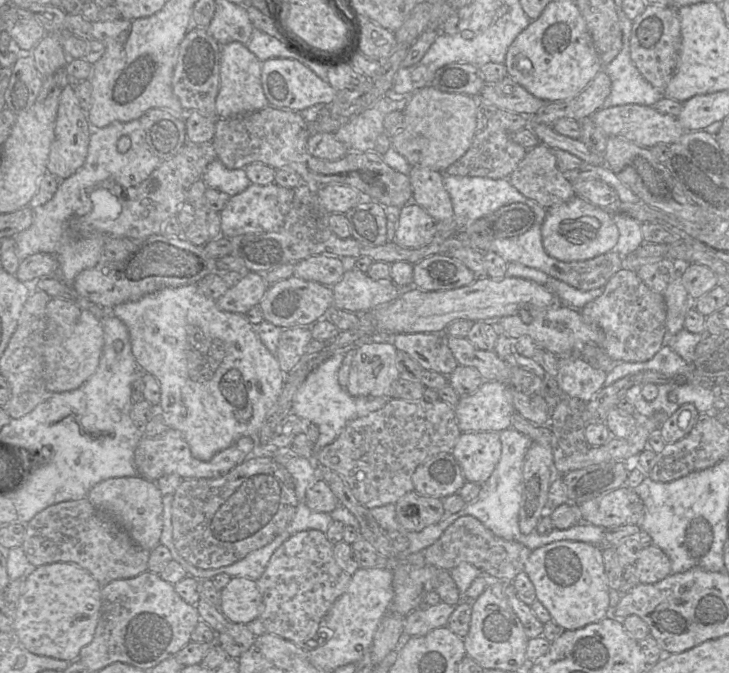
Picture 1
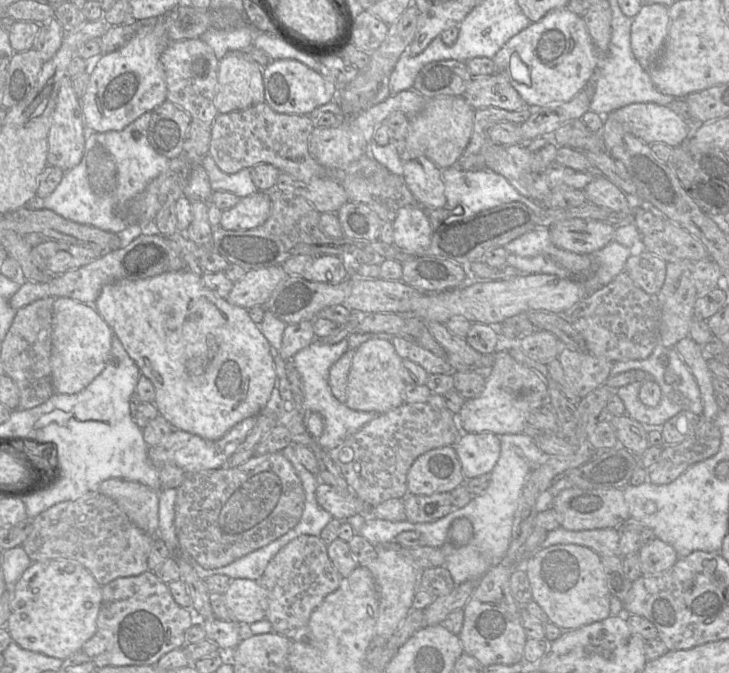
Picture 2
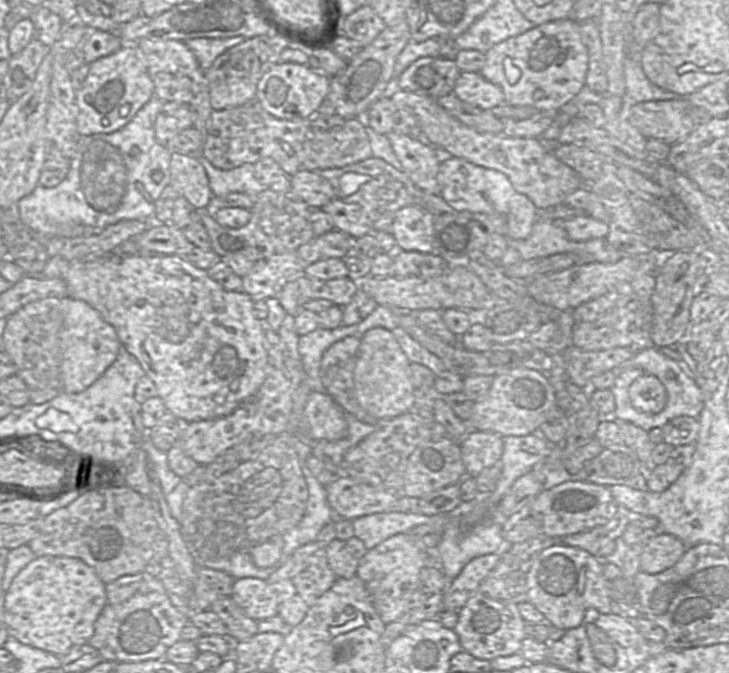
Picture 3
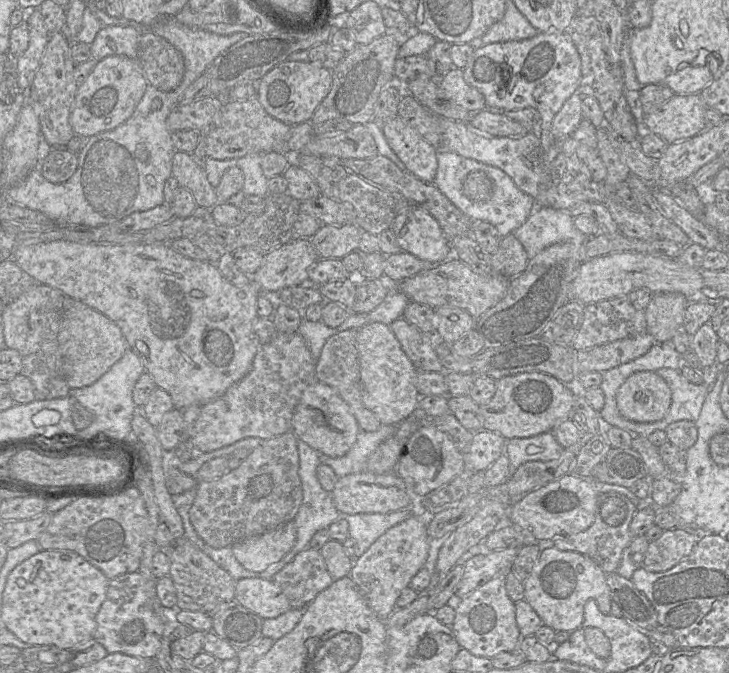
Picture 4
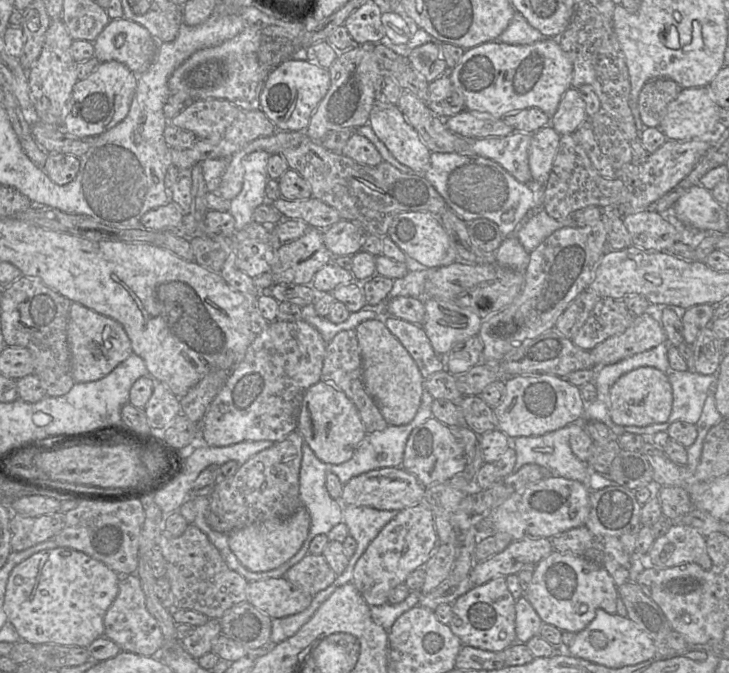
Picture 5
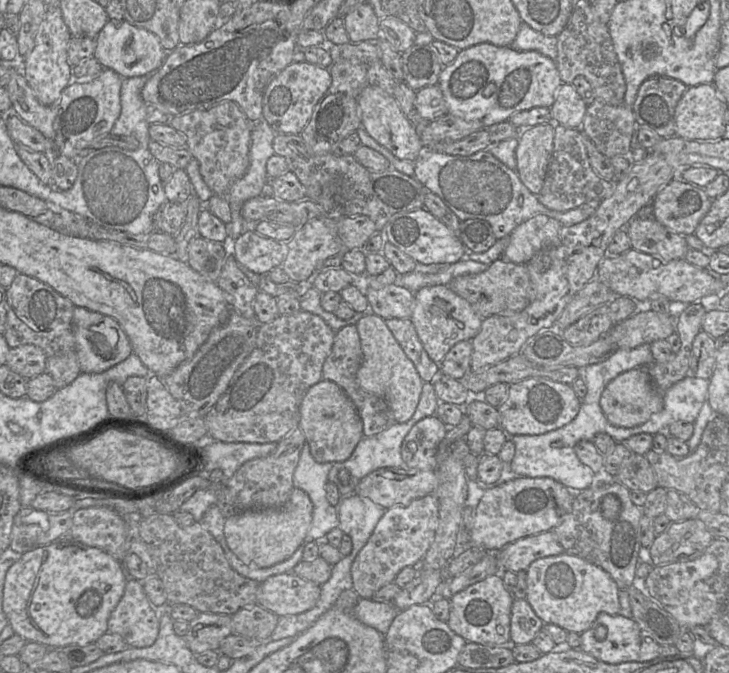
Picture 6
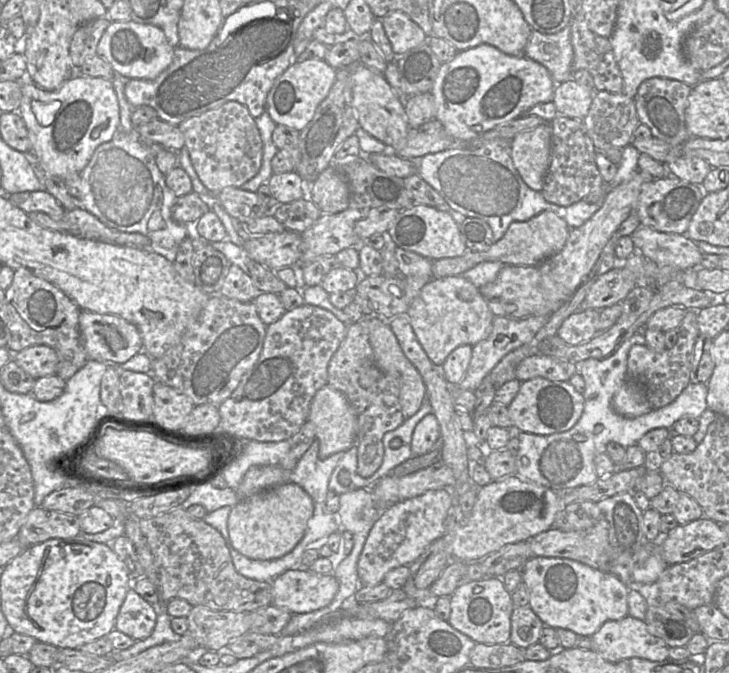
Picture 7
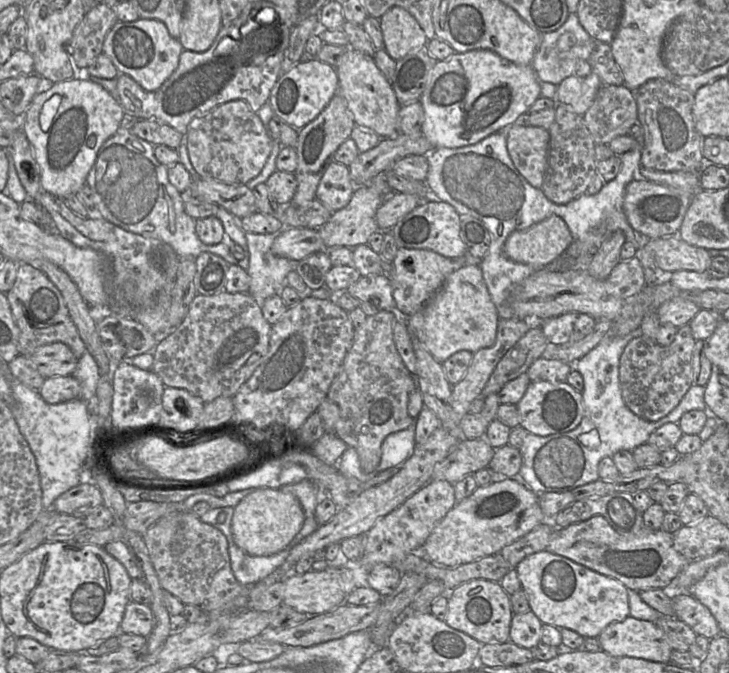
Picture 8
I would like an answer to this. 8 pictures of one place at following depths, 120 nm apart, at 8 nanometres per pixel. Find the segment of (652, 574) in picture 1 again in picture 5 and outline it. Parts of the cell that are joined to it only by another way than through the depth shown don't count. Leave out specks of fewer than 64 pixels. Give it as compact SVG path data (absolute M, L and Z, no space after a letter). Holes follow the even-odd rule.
M672 525L649 549L644 568L670 568L686 563L696 563L703 569L712 567L706 537L693 527Z

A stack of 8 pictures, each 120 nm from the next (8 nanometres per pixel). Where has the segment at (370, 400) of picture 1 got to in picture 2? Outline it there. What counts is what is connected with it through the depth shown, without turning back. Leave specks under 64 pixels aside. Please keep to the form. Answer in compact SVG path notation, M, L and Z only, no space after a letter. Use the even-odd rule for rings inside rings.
M315 339L292 358L293 366L299 372L302 379L306 411L308 413L319 413L323 417L324 429L317 442L324 450L335 448L379 415L377 412L350 409L346 404L338 401L331 392L328 383L330 368L348 349L347 339L343 339L336 344L324 344L319 339Z

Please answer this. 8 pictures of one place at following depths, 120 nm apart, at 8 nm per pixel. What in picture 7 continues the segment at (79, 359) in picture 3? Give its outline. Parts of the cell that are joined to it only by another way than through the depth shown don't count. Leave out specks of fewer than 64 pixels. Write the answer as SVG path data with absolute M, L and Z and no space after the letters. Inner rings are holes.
M81 310L79 331L88 359L121 365L143 351L138 329L119 316Z

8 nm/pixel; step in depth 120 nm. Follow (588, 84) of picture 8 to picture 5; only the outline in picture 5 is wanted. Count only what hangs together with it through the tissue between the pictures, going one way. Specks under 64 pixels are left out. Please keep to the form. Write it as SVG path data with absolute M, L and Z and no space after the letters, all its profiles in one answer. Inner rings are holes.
M571 86L562 96L550 125L560 135L573 134L586 120L586 104L578 89Z

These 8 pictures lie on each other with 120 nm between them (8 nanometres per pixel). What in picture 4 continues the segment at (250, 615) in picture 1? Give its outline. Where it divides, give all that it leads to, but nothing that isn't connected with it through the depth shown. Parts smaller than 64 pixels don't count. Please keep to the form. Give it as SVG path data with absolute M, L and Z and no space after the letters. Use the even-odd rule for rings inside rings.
M273 579L237 580L234 599L262 619L276 618L291 609L288 598Z

